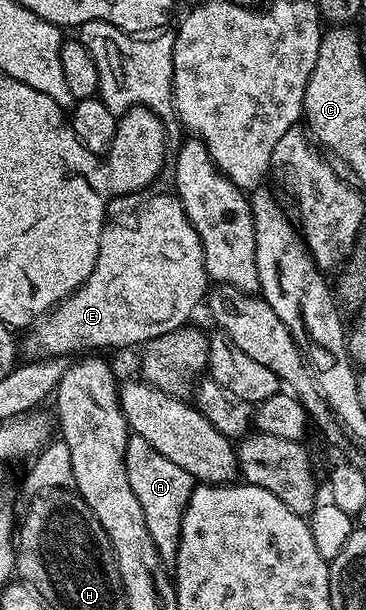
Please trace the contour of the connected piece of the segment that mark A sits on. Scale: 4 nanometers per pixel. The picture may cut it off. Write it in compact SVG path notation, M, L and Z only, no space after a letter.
M131 434L126 446L124 465L128 473L128 485L132 485L132 493L136 493L136 501L140 501L140 509L144 509L144 521L148 521L148 533L152 533L152 541L163 560L173 560L178 551L178 538L182 528L184 509L188 505L196 481L187 471L180 469L164 453L156 453L148 441Z

